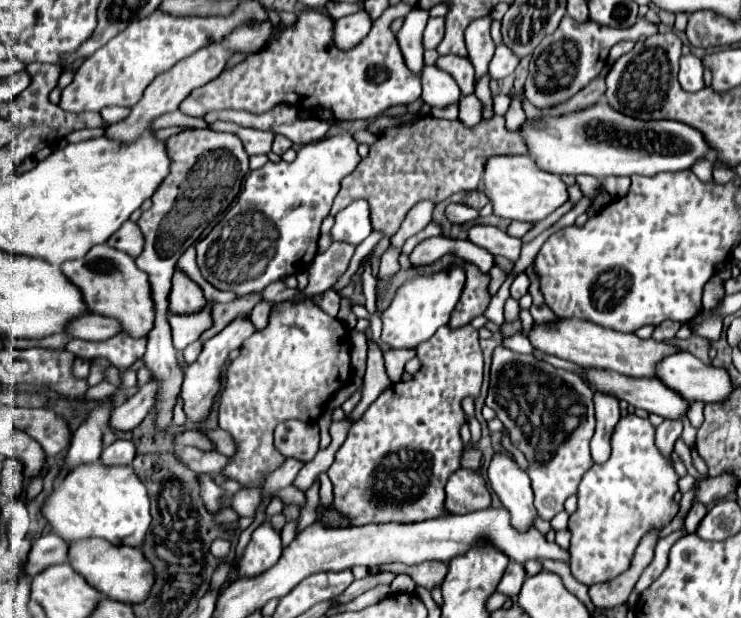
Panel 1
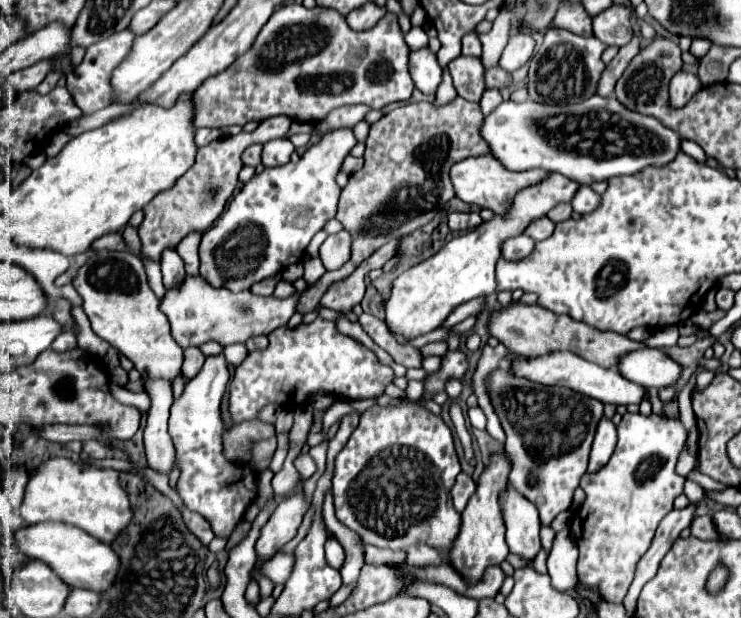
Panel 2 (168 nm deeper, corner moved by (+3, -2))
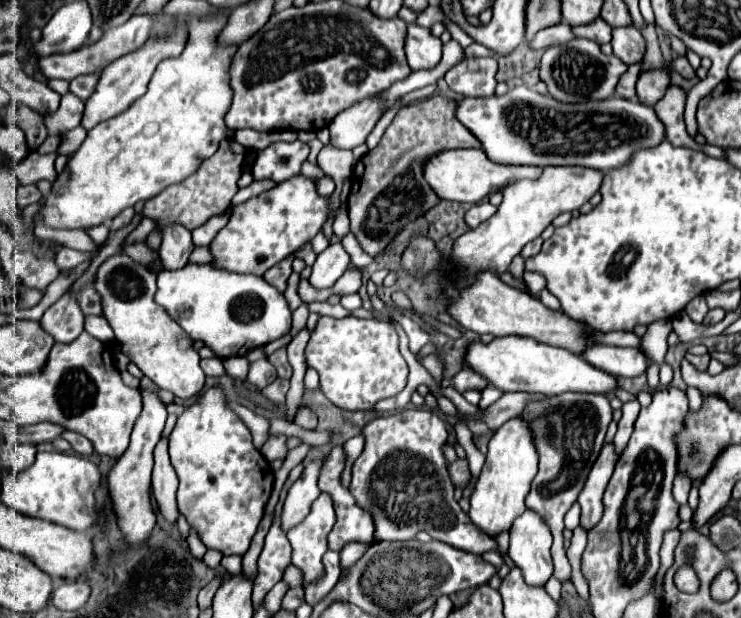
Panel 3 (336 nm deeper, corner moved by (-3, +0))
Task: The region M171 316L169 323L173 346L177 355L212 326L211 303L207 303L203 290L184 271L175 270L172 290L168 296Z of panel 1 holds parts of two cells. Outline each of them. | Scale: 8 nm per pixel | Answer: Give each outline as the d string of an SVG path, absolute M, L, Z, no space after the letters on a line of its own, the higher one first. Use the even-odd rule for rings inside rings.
M175 270L172 290L168 296L171 314L198 313L207 305L203 290L184 271Z
M207 303L198 313L188 313L188 315L171 314L169 323L173 346L177 355L180 355L189 344L199 340L202 332L212 326L211 303Z

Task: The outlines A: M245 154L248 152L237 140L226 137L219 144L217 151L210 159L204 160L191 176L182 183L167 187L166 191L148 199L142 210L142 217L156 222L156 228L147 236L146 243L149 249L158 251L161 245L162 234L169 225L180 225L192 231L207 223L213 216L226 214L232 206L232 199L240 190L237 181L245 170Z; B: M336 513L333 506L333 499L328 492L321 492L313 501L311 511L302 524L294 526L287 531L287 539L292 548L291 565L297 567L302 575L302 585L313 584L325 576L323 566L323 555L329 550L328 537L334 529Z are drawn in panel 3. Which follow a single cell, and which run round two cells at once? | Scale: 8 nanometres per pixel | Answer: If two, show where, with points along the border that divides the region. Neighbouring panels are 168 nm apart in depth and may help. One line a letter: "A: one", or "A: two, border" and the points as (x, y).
A: one
B: one

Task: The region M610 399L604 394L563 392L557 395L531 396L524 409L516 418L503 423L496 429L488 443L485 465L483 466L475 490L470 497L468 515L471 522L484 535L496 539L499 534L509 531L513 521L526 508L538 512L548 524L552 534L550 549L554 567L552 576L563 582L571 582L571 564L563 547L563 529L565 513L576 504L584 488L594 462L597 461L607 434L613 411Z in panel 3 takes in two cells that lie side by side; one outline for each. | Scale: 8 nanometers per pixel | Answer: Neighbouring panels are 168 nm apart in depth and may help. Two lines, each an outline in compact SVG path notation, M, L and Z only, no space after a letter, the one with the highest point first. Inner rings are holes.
M563 392L557 395L531 396L519 417L532 435L538 455L538 472L525 498L526 508L538 512L552 534L550 549L554 567L552 576L571 582L571 564L563 547L565 513L576 504L594 462L597 461L607 434L613 411L610 399L604 394Z
M521 417L511 418L496 429L488 443L485 465L483 466L475 490L470 497L470 508L468 515L471 522L484 535L491 539L496 539L499 534L509 531L513 521L526 510L525 498L529 493L531 482L538 472L538 455L534 443L532 443L531 432L528 431Z

